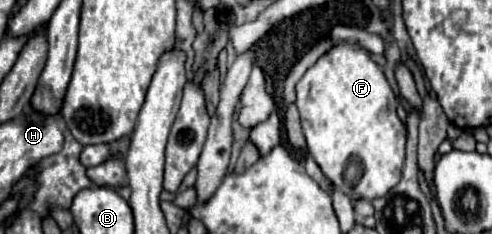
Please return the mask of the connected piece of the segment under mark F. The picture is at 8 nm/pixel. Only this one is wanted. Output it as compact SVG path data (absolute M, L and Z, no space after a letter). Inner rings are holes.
M340 40L326 54L322 54L314 66L296 84L296 106L302 118L302 130L308 142L308 152L314 156L322 172L350 198L382 198L400 182L406 150L406 126L396 116L396 94L390 88L382 68L372 60L372 54L358 42ZM350 160L360 162L360 176L346 178Z

